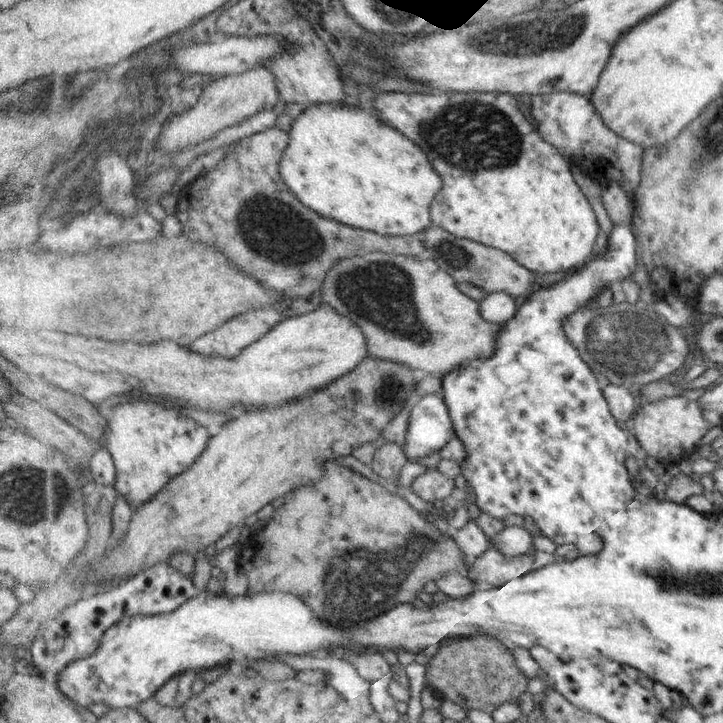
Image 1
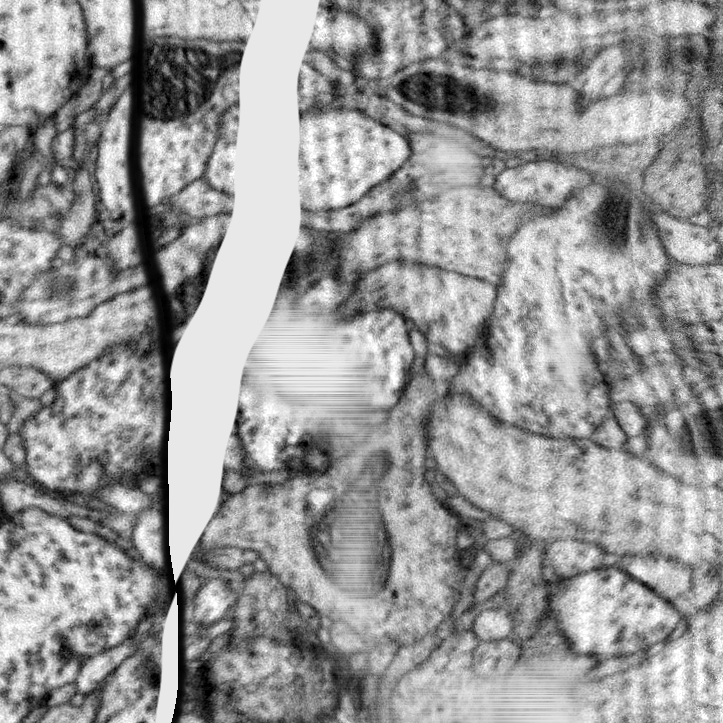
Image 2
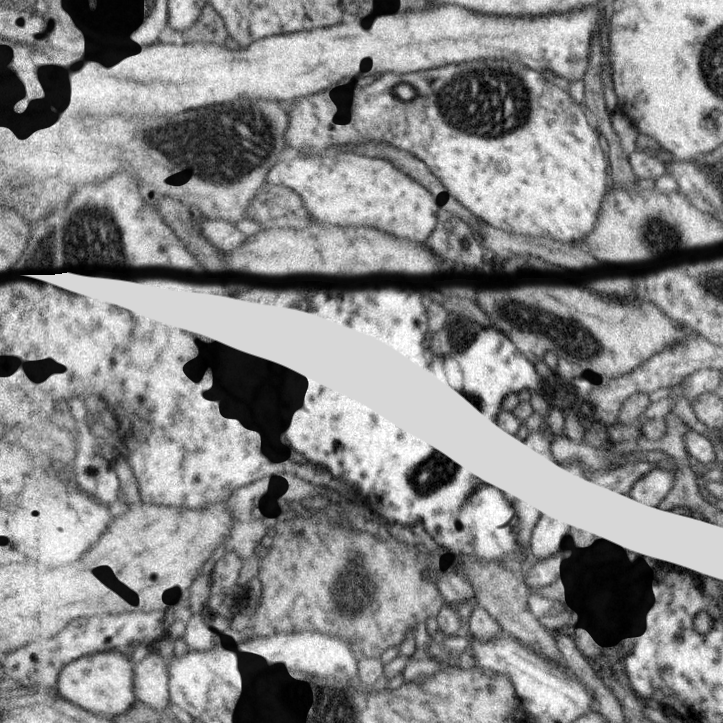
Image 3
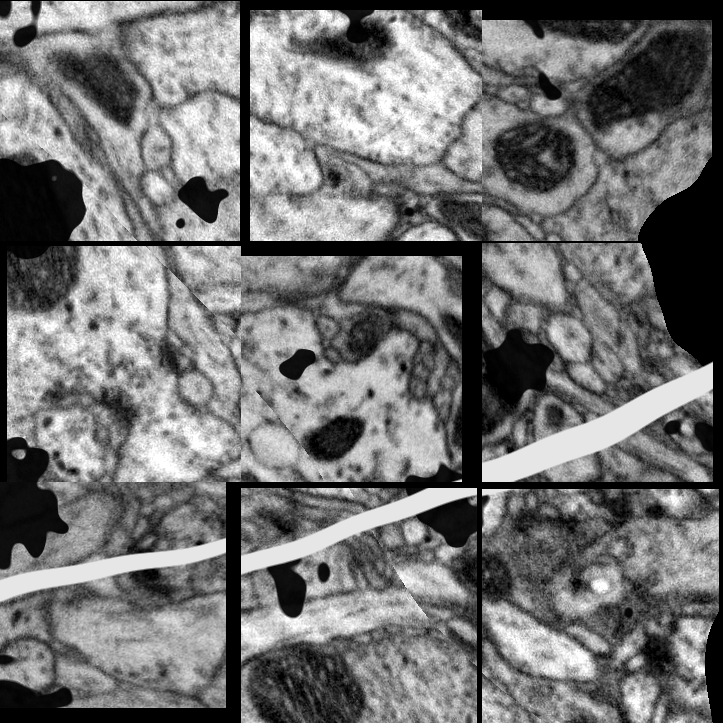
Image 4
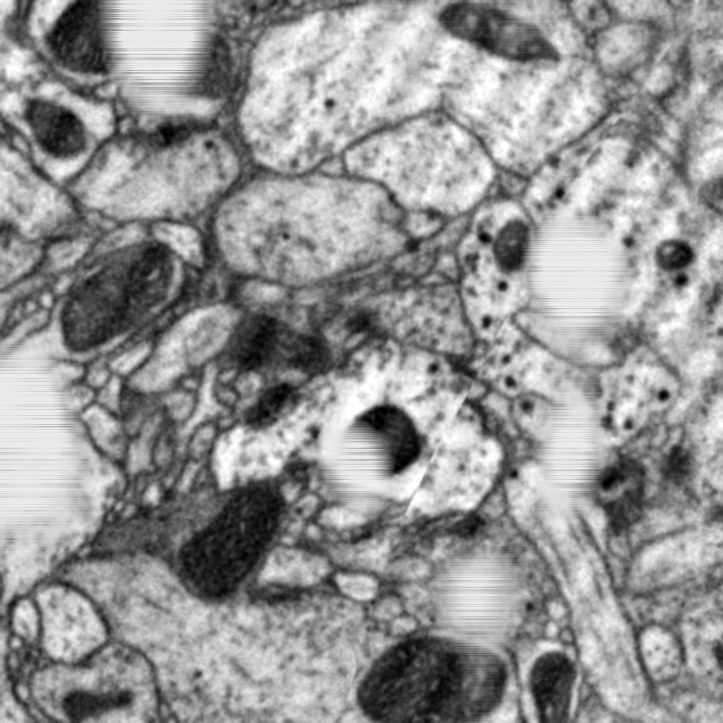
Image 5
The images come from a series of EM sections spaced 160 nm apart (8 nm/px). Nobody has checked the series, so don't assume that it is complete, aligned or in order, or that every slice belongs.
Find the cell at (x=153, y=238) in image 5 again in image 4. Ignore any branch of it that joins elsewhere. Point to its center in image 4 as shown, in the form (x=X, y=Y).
(x=401, y=268)

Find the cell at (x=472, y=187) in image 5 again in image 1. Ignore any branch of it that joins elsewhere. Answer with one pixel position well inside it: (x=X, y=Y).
(x=355, y=167)

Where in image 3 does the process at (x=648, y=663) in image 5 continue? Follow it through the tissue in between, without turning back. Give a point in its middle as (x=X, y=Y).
(x=104, y=683)

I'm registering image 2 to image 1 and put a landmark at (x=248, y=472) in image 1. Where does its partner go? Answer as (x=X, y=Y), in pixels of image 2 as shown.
(x=452, y=430)

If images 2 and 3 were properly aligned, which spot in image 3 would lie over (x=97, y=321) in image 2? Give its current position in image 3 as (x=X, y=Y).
(x=592, y=302)

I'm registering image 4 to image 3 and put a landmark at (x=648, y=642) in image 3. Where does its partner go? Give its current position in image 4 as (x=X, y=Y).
(x=585, y=585)

